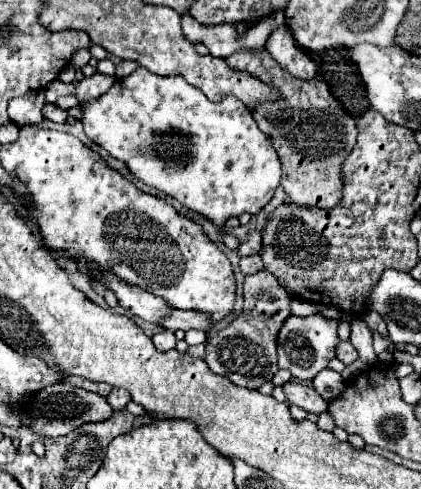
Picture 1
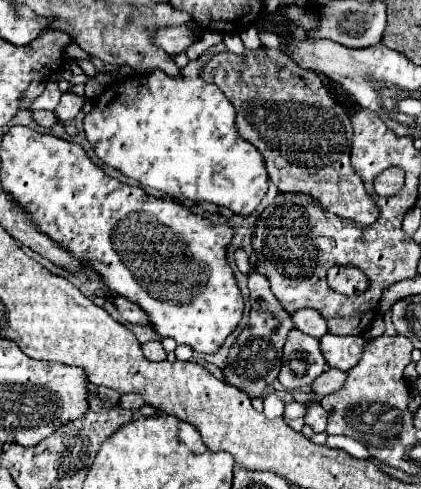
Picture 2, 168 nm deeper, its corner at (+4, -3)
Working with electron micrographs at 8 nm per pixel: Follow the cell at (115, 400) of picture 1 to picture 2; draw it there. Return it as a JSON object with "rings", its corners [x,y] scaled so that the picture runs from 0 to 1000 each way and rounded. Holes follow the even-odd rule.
{"rings":[[[290,806],[285,830],[295,838],[328,838],[333,830],[342,830],[342,818],[337,818],[337,810],[323,810],[323,806]]]}

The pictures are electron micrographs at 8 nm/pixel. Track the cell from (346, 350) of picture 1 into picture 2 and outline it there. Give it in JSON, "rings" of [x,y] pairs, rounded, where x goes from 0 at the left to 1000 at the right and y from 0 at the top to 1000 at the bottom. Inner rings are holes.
{"rings":[[[774,683],[760,691],[765,724],[784,753],[803,753],[827,761],[850,744],[865,724],[869,695],[860,687],[793,687]]]}

